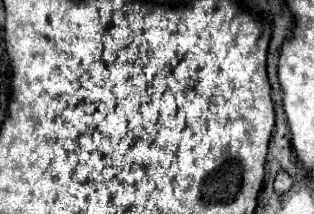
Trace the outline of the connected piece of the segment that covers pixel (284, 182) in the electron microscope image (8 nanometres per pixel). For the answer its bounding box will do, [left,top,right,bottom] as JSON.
[275,170,293,194]

